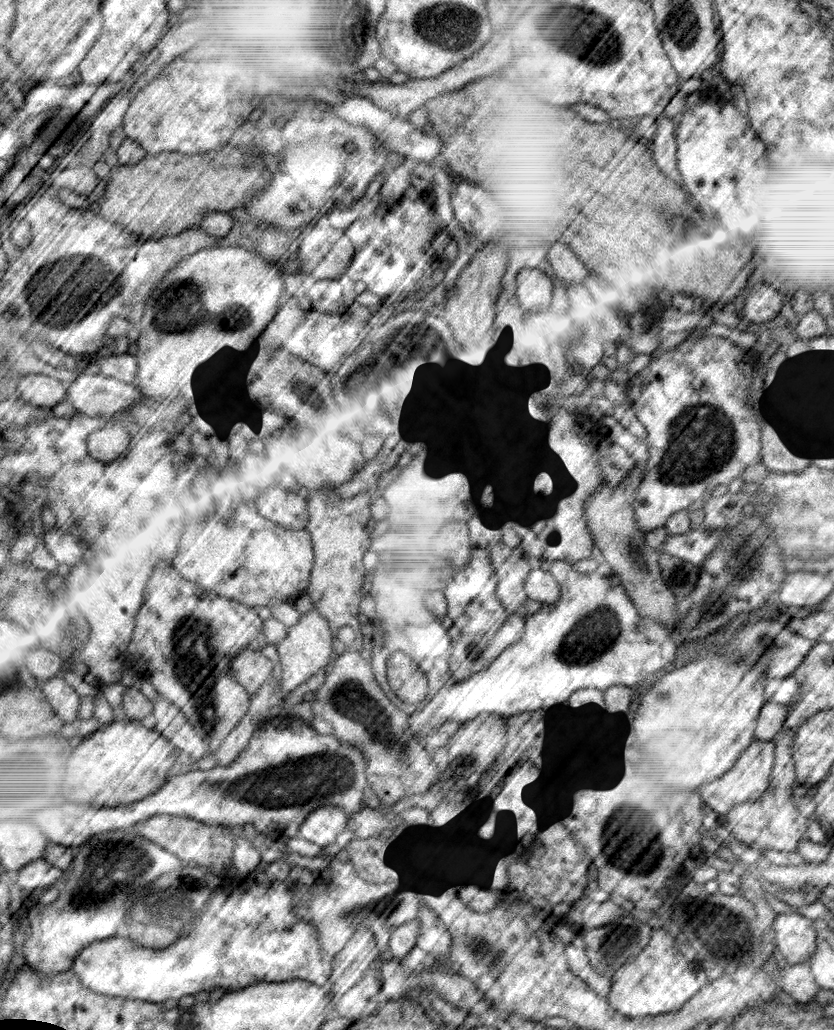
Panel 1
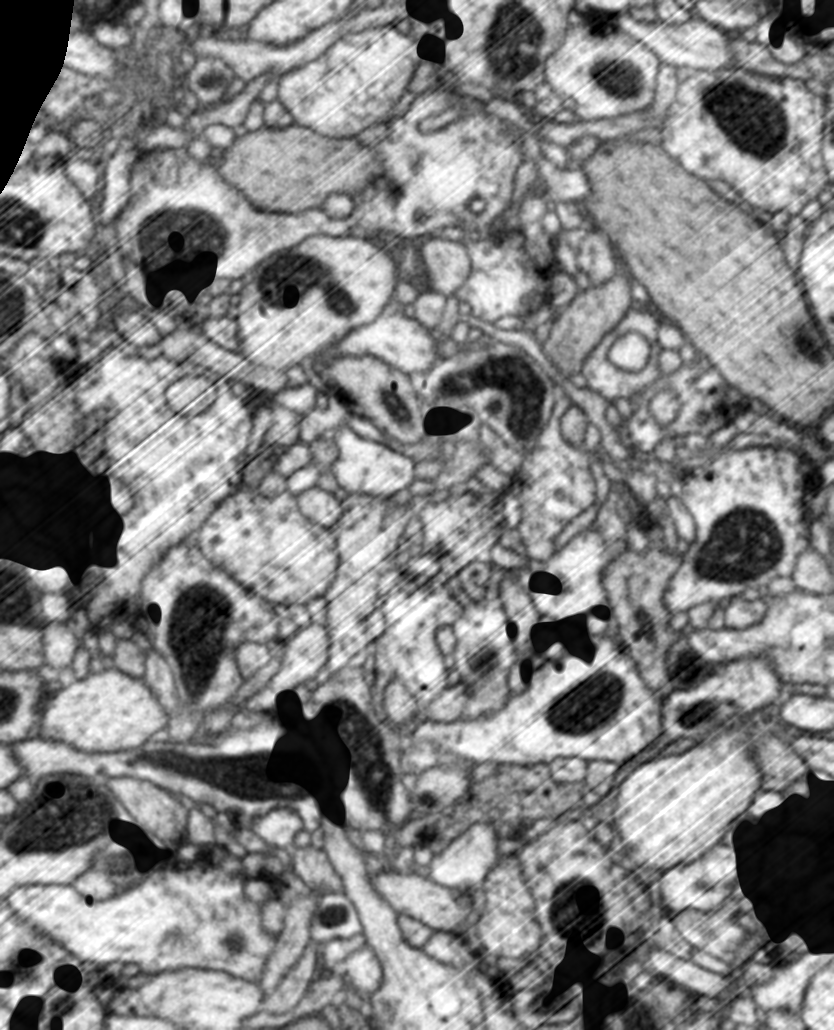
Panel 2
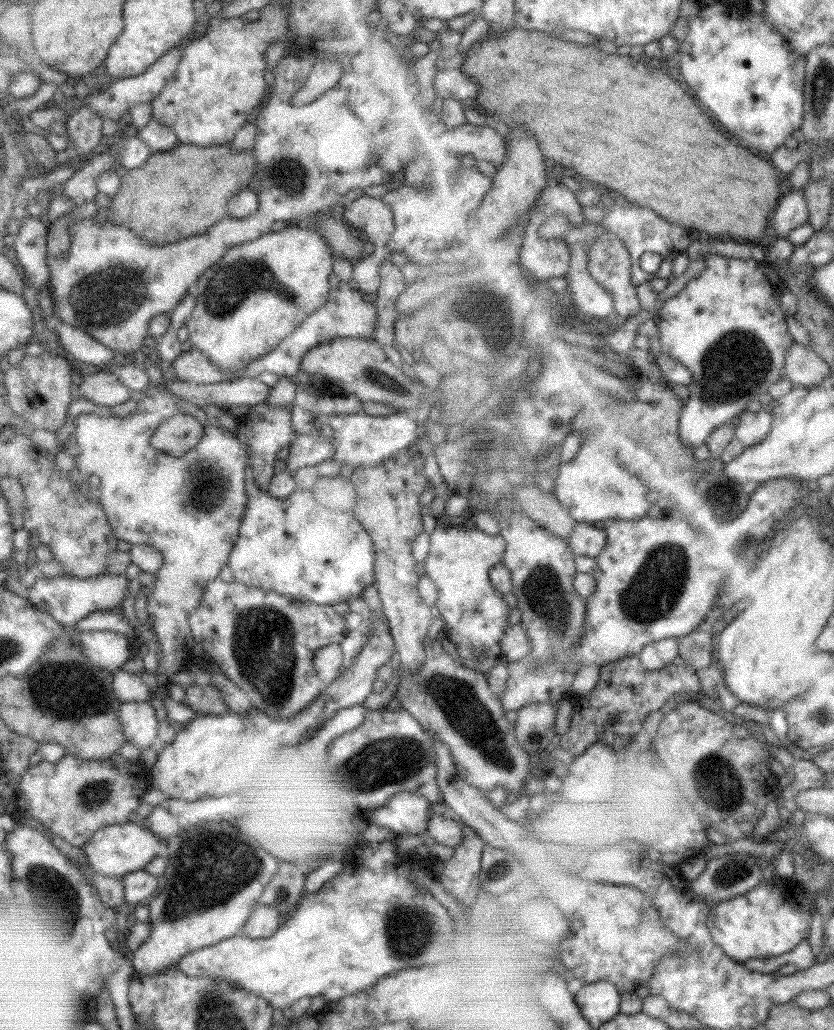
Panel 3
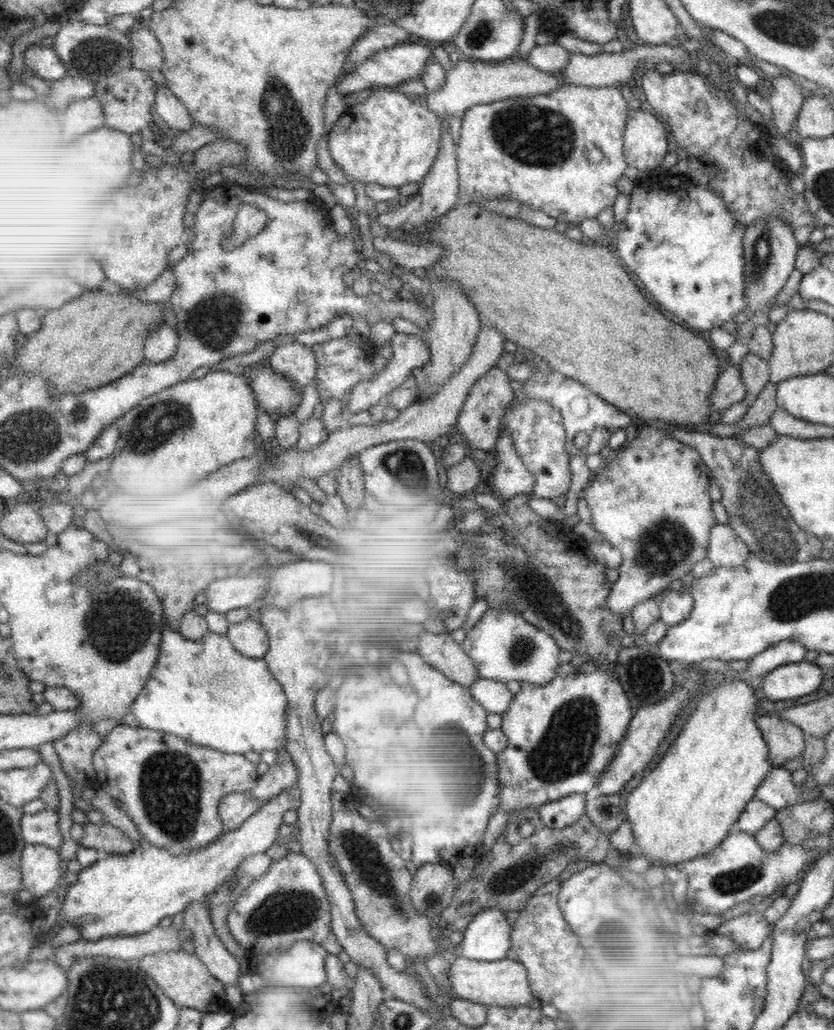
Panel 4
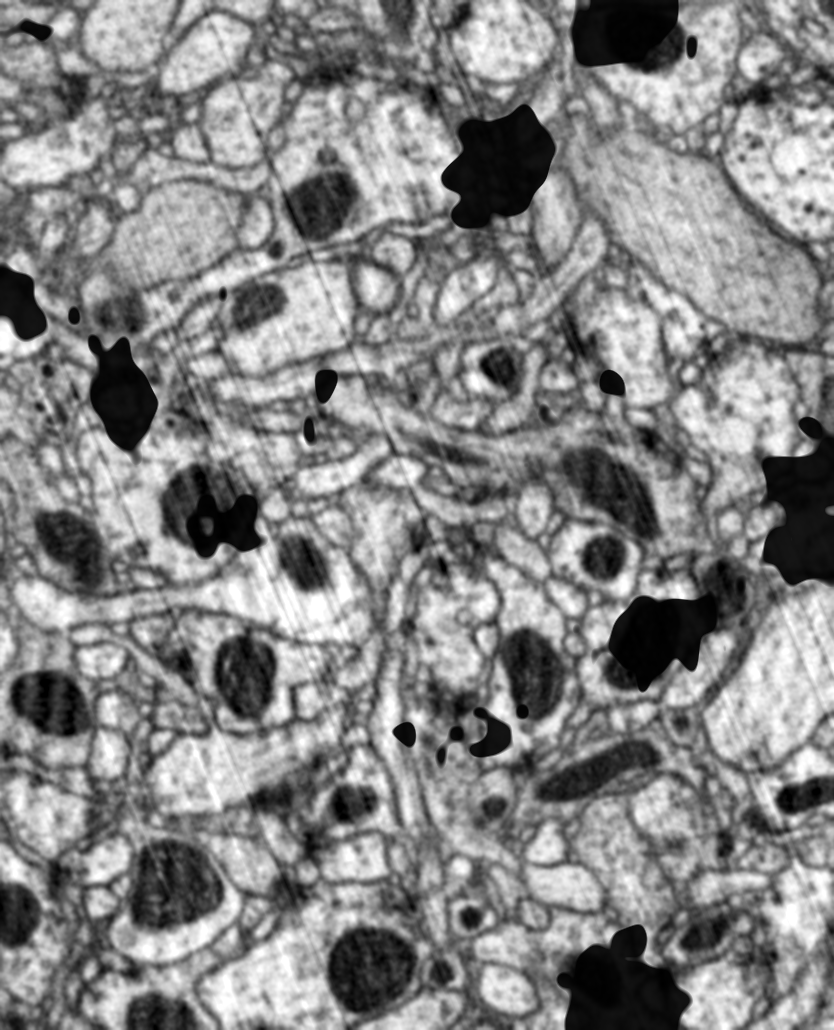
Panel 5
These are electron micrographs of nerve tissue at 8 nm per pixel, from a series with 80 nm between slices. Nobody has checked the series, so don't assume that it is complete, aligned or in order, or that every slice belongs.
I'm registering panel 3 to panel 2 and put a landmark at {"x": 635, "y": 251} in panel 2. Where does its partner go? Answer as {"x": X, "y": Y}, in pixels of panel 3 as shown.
{"x": 528, "y": 128}

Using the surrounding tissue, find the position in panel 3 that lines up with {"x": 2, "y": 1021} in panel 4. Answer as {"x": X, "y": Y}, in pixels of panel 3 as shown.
{"x": 106, "y": 882}

